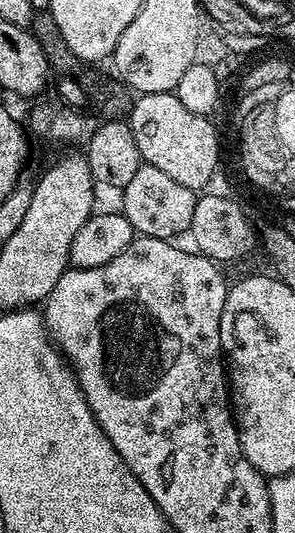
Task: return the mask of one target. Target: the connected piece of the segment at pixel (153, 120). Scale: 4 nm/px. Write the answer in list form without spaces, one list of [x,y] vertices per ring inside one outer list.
[[[171,91],[138,94],[132,100],[127,116],[135,145],[139,145],[142,160],[162,173],[168,173],[179,185],[200,192],[213,179],[217,171],[217,158],[221,155],[221,143],[217,140],[217,131],[213,128],[212,118],[191,113],[183,106],[183,101]]]

